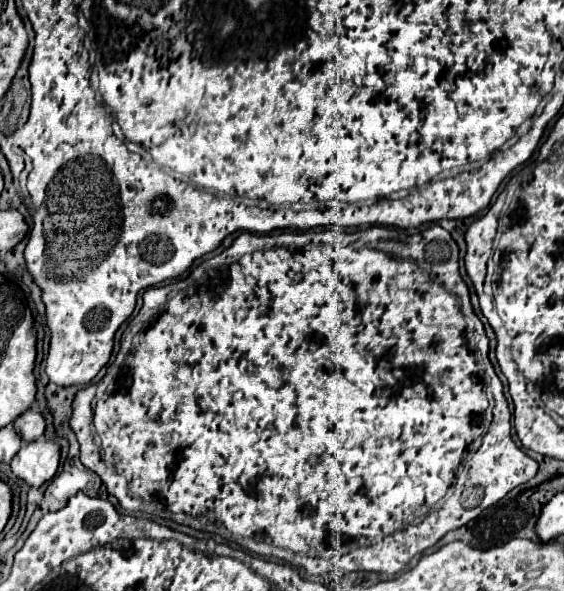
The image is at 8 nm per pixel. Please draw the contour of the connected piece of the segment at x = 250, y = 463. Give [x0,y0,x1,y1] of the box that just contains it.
[71,225,539,575]

